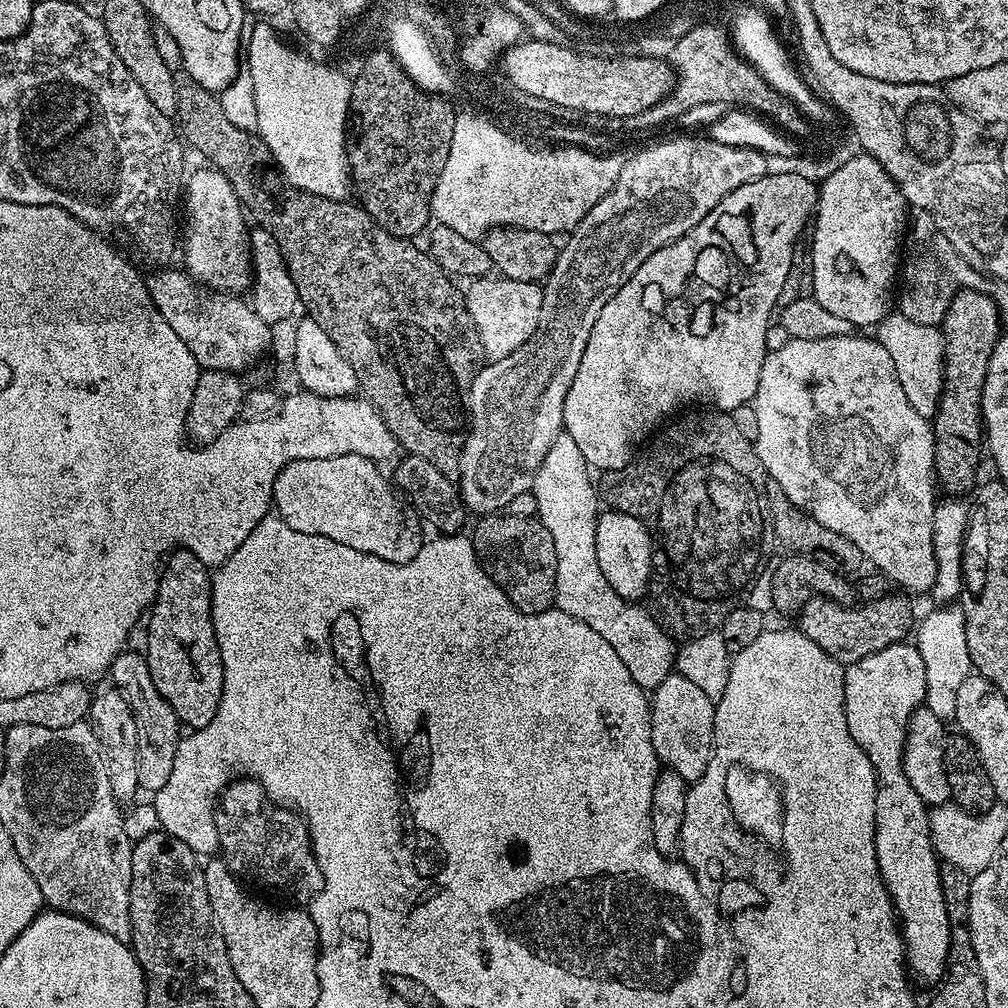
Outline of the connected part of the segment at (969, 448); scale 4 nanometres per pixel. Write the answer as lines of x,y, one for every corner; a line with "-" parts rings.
961,288
946,310
942,331
944,333
944,389
940,391
940,404
931,421
932,432
936,436
936,479
939,487
943,491
944,488
948,491
945,493
949,497
960,498
965,495
963,492
971,493
977,483
976,471
980,468
980,448
982,452
982,437
985,435
980,403
986,382
986,370
990,366
990,354
1002,335
1000,311
996,309
992,297
985,292
978,292
974,288

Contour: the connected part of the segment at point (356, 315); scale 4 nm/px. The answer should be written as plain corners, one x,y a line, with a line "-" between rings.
157,27
155,34
158,54
162,54
162,62
166,62
166,66
172,71
172,77
176,83
178,106
176,107
174,120
178,125
179,135
186,141
187,147
191,151
193,148
194,151
201,152
208,159
205,161
228,179
230,186
234,190
234,194
240,199
241,205
246,209
247,215
251,219
253,216
256,219
255,223
259,227
265,228
273,236
280,247
282,264
288,269
289,278
297,288
297,293
303,293
303,299
307,301
307,306
312,308
312,312
315,312
316,317
319,317
320,324
323,324
324,328
332,334
336,343
344,348
341,354
346,358
346,362
350,362
350,366
354,370
359,391
376,407
378,414
382,418
382,422
386,422
390,434
394,434
397,445
401,449
405,448
403,451
407,455
422,458
426,462
430,462
430,466
438,466
438,470
442,470
442,474
446,474
450,478
455,477
460,471
460,448
464,444
465,437
466,397
477,372
482,367
485,355
484,346
478,338
478,330
470,318
468,307
464,304
461,289
458,290
452,285
455,284
453,277
442,271
432,261
431,256
428,255
423,247
415,248
412,245
415,243
411,239
403,236
395,236
386,230
382,230
382,226
378,226
373,222
370,214
366,214
366,210
360,207
359,203
349,202
348,200
322,198
321,196
304,192
301,188
296,188
293,184
288,183
284,178
283,172
276,167
272,158
272,152
266,146
264,139
256,132
238,130
238,126
234,126
234,122
230,122
230,118
226,118
226,114
222,114
222,106
219,99
202,86
198,86
198,82
194,82
194,78
190,78
190,74
184,68
182,50
178,46
178,42
174,42
174,38
170,38
170,34
164,28

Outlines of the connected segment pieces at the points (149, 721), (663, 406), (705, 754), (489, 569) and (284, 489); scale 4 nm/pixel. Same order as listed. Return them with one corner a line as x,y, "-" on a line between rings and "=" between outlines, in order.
131,650
120,653
112,662
110,677
115,687
126,698
132,708
132,717
136,720
136,769
138,782
143,791
154,794
166,786
170,779
170,770
174,770
174,754
182,735
182,725
176,719
174,710
158,694
150,678
150,666
143,655
=
795,170
775,172
749,184
738,186
738,190
726,194
726,198
722,198
722,202
718,202
718,206
714,206
714,210
710,210
710,214
706,214
706,218
702,218
702,222
698,222
694,230
662,246
654,254
650,254
650,258
646,258
646,262
642,262
642,266
638,266
638,270
634,270
632,277
620,287
618,294
614,294
614,298
610,298
610,302
602,306
602,314
598,314
598,322
594,322
594,330
590,330
590,342
586,342
586,350
582,350
582,362
578,362
578,374
574,374
574,382
570,382
570,390
564,402
563,431
570,438
574,438
574,443
578,445
578,450
582,450
582,458
589,469
601,468
605,474
622,470
630,463
633,456
637,455
641,445
677,411
675,408
679,404
711,406
713,409
730,414
736,407
755,401
758,374
762,374
764,358
769,351
766,346
766,334
770,321
777,311
786,274
790,273
791,250
797,247
799,240
796,239
799,238
804,223
807,220
809,223
813,215
818,195
817,185
808,178
800,176
=
679,674
667,676
651,693
650,738
657,761
667,771
682,774
682,778
694,782
706,774
706,766
712,757
714,742
715,703
694,682
=
484,514
479,517
476,529
470,532
470,547
476,551
476,559
479,567
484,569
484,574
489,576
493,584
498,585
506,594
506,598
511,604
526,614
542,614
547,608
553,607
556,603
556,555
554,554
554,538
550,538
550,530
535,515
529,516
504,516
508,514
=
351,452
319,458
292,458
287,463
288,465
285,463
281,467
272,491
275,511
284,519
286,526
291,526
302,534
318,534
322,538
330,538
330,542
342,542
342,546
374,554
391,564
405,564
414,558
414,554
418,554
422,543
422,521
415,511
405,507
397,489
390,483
389,477
387,480
380,473
380,468
376,465
379,463
373,457

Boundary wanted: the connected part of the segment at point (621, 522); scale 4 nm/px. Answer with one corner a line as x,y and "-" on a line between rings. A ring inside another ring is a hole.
613,510
601,511
596,517
596,553
598,567
606,582
614,586
614,594
624,600
640,602
645,599
648,581
652,579
652,534
641,520
630,514

